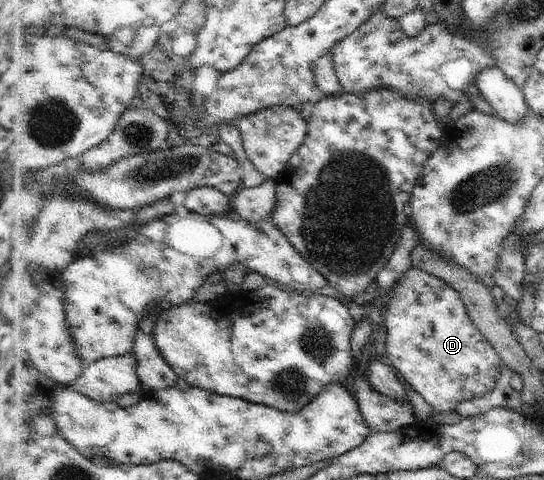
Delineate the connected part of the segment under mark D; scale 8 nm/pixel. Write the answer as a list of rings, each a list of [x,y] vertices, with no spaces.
[[[413,266],[392,288],[389,296],[387,358],[437,412],[456,410],[457,403],[485,396],[496,387],[500,380],[502,358],[476,327],[463,297],[453,285],[428,270]]]

